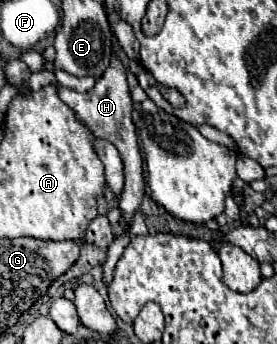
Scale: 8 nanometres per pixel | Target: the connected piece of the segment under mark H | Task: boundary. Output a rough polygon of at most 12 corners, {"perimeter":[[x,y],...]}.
{"perimeter":[[113,50],[91,92],[57,94],[97,138],[119,150],[127,226],[145,194],[131,92]]}

